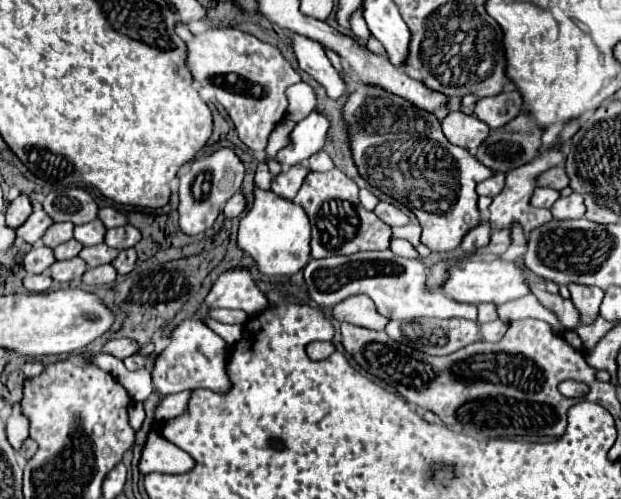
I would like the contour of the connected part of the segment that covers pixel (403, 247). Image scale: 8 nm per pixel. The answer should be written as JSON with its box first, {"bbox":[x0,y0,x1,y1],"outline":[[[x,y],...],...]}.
{"bbox":[390,239,418,257],"outline":[[[392,239],[390,249],[392,249],[398,257],[418,257],[416,249],[414,249],[408,241],[404,241],[404,239]]]}

